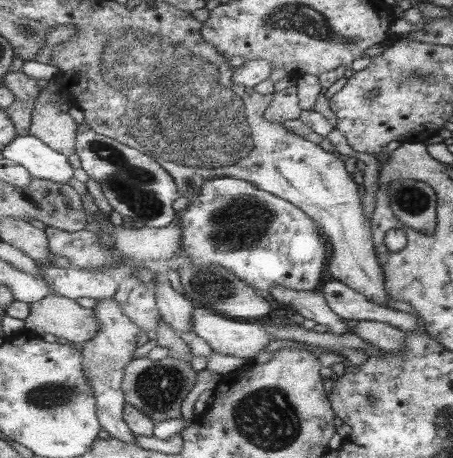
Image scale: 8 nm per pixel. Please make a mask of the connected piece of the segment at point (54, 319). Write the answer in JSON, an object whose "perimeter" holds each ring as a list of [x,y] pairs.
{"perimeter":[[[51,293],[49,296],[41,299],[39,302],[31,303],[31,316],[25,320],[27,328],[39,335],[49,334],[58,338],[63,338],[70,344],[90,341],[100,329],[95,309],[81,306],[76,300],[65,298],[64,296]]]}

